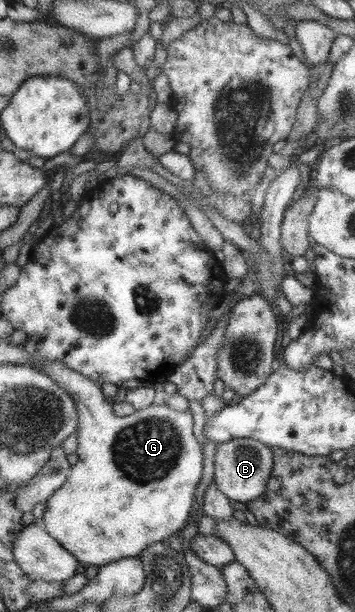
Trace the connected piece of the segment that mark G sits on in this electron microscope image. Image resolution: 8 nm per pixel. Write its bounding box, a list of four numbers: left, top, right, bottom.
[40,362,203,568]

